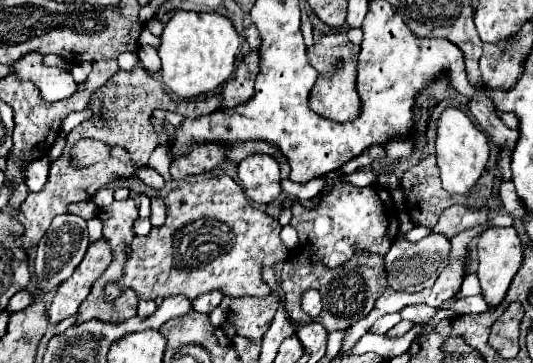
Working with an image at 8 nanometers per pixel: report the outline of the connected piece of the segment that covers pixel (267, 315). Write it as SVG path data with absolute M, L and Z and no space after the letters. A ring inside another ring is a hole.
M263 266L261 268L261 274L263 274L263 280L271 286L271 296L267 296L267 298L227 298L227 296L223 296L223 300L221 300L221 308L223 308L223 312L225 312L225 316L227 316L227 322L231 322L237 330L239 330L239 336L247 336L247 338L251 338L253 342L261 342L261 338L263 338L263 334L269 330L269 326L271 326L271 320L273 320L273 316L275 316L275 312L277 312L277 308L279 308L279 280L277 280L277 274L275 274L277 270L275 270L275 266Z

